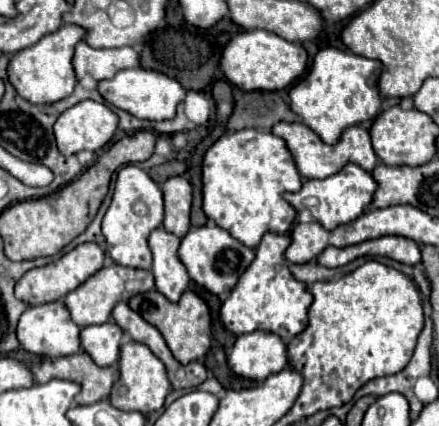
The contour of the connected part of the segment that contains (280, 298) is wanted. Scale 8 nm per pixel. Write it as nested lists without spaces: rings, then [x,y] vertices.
[[[266,233],[256,247],[256,257],[250,267],[240,275],[236,287],[232,289],[230,297],[220,307],[220,321],[222,325],[234,333],[252,333],[254,329],[278,333],[286,343],[302,333],[308,325],[308,307],[312,303],[312,295],[302,281],[290,277],[284,251],[290,245],[288,235]]]

